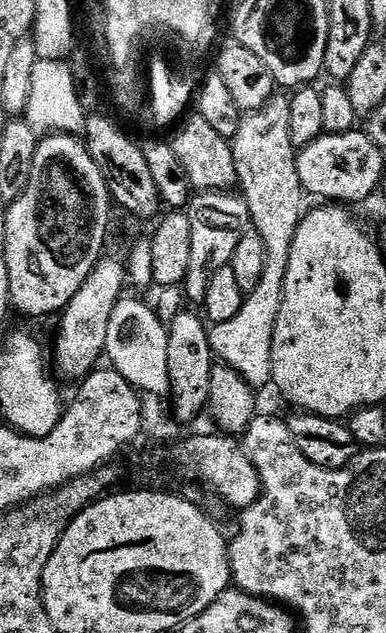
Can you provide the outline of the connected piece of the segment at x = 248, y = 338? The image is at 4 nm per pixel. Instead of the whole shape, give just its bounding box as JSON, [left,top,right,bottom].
[209,93,304,388]

